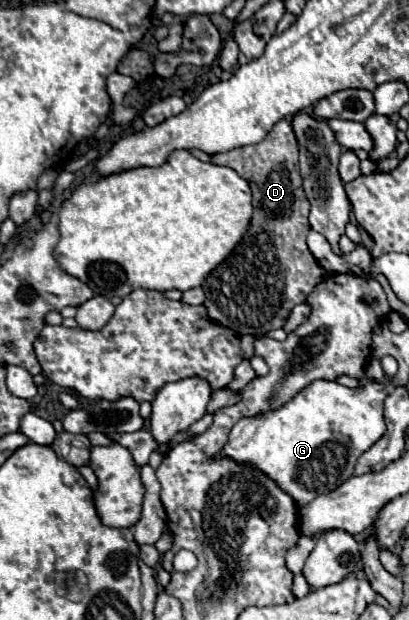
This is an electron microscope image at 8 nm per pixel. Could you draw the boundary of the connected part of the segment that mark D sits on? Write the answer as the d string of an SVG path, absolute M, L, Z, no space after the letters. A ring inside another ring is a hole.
M281 119L265 137L265 141L249 147L231 149L227 153L211 155L211 163L215 165L227 165L235 169L243 179L249 181L253 191L253 217L251 225L245 231L243 239L237 243L237 247L231 251L231 255L219 263L203 281L207 313L213 321L229 327L237 335L251 335L251 337L263 337L271 329L279 329L285 325L291 309L305 301L305 297L315 289L317 283L321 283L327 277L327 271L319 265L319 261L309 251L305 237L309 233L309 201L303 191L303 181L299 175L299 161L297 161L299 149L297 139L291 127L289 119Z

